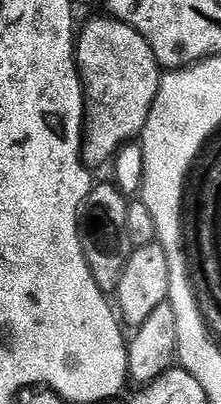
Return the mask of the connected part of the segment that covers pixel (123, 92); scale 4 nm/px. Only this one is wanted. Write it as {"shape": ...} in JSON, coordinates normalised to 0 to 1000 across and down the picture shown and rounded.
{"shape":[[[466,42],[416,47],[380,69],[357,69],[344,111],[344,163],[362,168],[376,208],[389,292],[371,312],[371,391],[385,403],[430,408],[511,391],[575,344],[611,347],[647,324],[706,225],[724,215],[733,168],[706,153],[679,111],[548,47]]]}

